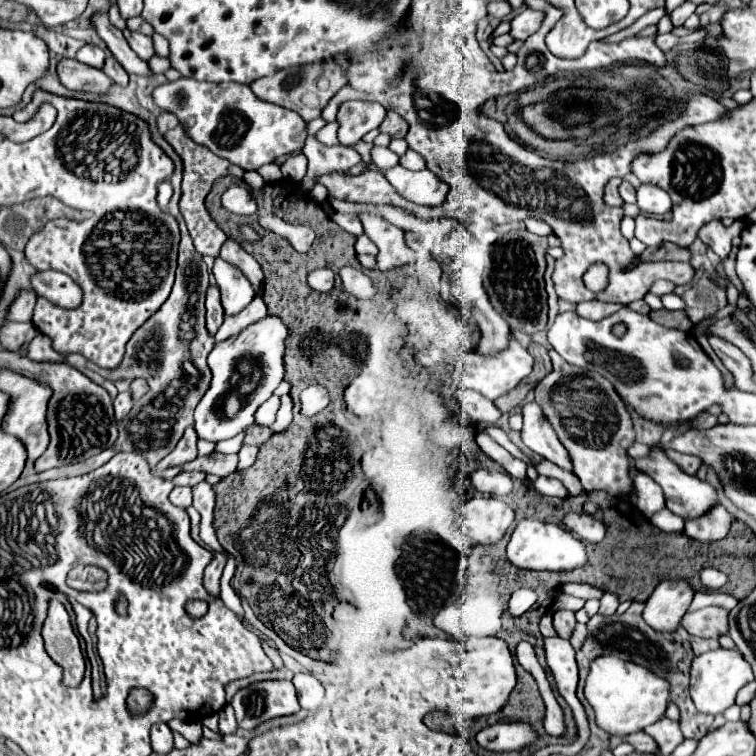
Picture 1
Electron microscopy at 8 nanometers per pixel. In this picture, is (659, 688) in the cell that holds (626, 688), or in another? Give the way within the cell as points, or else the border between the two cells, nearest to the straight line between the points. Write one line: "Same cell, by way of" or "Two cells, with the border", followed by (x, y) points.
Same cell, by way of (643, 683)

